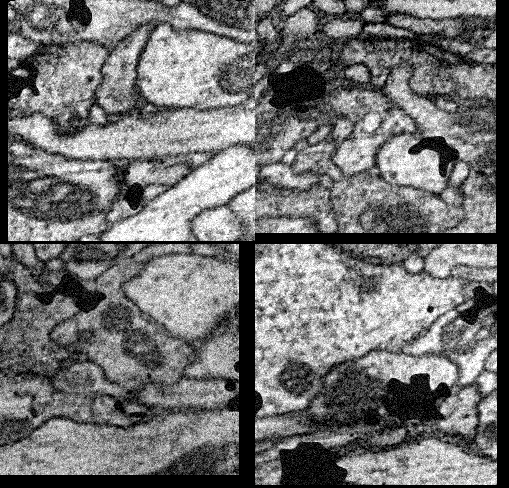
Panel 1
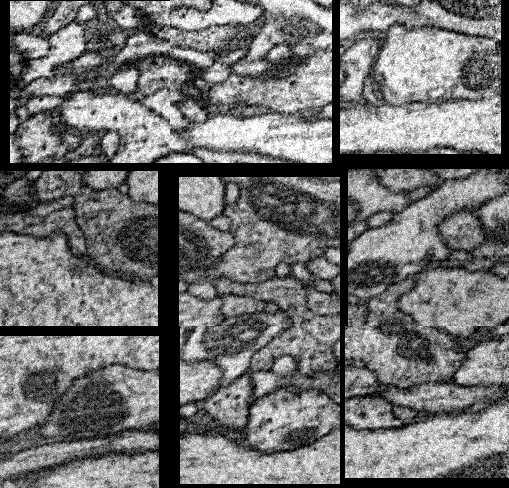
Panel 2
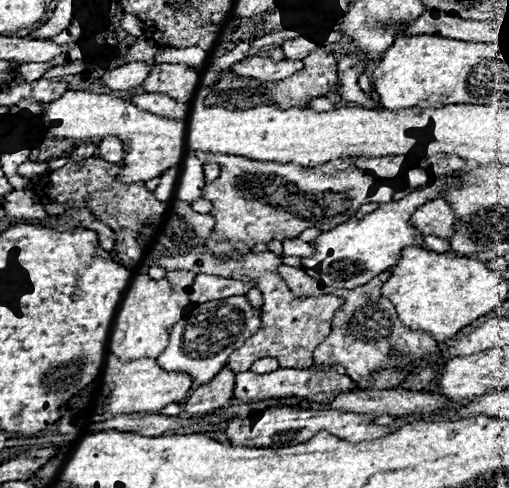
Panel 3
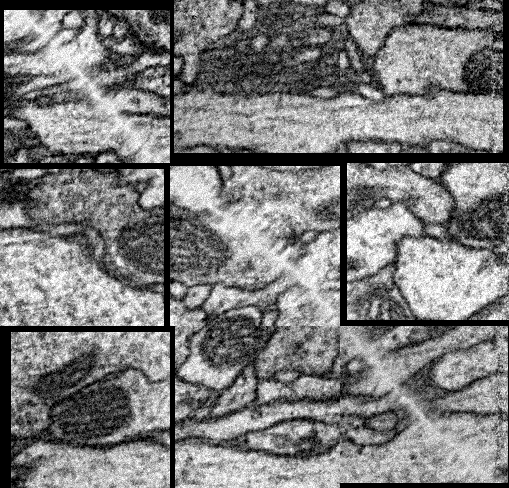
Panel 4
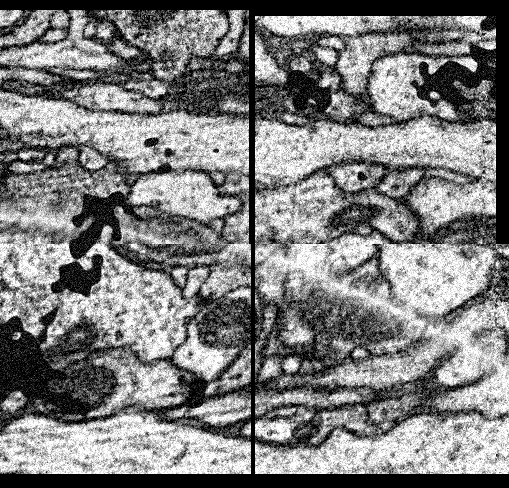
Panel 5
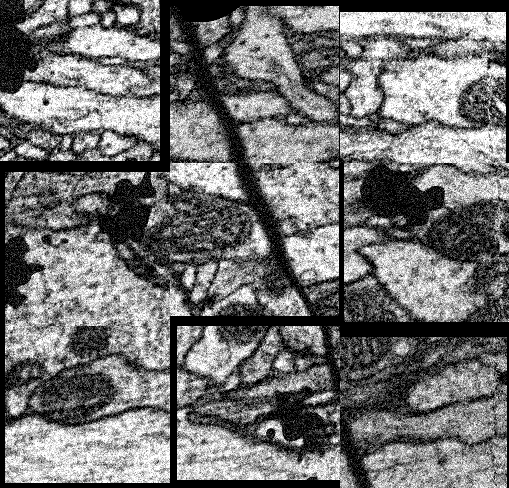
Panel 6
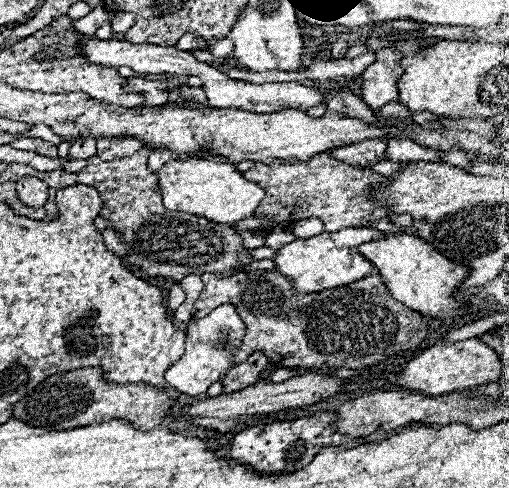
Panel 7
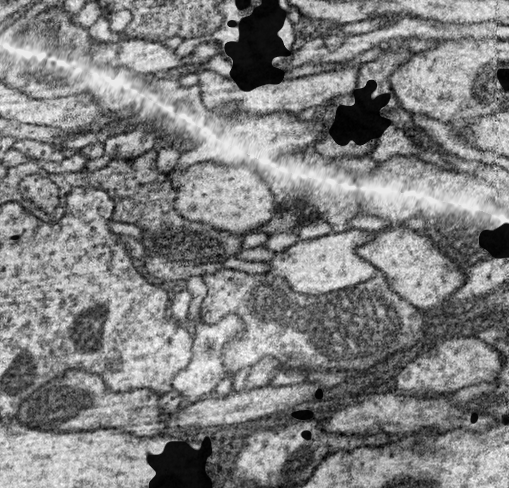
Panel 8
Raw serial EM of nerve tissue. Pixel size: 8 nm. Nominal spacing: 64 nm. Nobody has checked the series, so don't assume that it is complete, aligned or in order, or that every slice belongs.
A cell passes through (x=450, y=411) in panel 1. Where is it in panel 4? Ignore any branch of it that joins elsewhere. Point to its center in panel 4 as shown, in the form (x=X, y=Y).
(x=243, y=393)

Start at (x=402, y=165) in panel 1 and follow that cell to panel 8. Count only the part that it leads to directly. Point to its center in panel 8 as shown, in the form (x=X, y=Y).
(x=232, y=200)

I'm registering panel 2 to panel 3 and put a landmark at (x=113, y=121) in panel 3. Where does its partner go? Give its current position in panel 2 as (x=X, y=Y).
(x=112, y=119)

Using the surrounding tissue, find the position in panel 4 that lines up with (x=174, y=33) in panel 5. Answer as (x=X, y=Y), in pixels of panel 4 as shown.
(x=187, y=11)

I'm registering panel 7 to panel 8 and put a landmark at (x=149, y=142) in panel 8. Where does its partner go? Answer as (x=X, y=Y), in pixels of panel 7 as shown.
(x=142, y=140)

